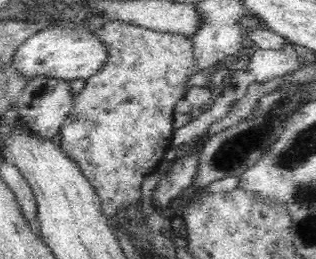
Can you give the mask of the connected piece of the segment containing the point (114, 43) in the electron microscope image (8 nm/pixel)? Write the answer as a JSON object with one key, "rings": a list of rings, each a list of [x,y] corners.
{"rings":[[[113,20],[105,23],[100,29],[95,30],[95,35],[107,45],[107,51],[109,51],[109,58],[107,62],[103,64],[103,68],[99,72],[95,72],[91,78],[86,79],[86,85],[83,90],[75,96],[74,110],[67,116],[64,121],[61,133],[61,144],[63,151],[67,153],[67,157],[71,157],[71,160],[79,166],[82,174],[89,180],[89,183],[93,185],[97,195],[101,199],[101,208],[103,212],[110,218],[129,206],[129,204],[138,204],[141,201],[141,185],[144,178],[153,172],[156,172],[160,163],[164,159],[165,152],[172,146],[172,137],[174,134],[174,109],[179,100],[186,99],[187,94],[187,78],[197,74],[201,71],[195,55],[193,55],[193,39],[179,33],[171,32],[159,32],[149,30],[141,26],[133,25],[125,21]]]}

